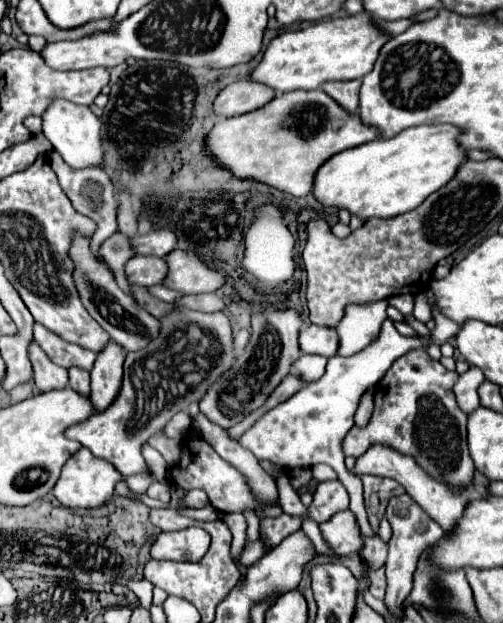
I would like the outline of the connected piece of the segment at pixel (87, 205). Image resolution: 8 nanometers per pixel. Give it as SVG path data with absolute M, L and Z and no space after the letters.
M50 152L50 162L52 162L52 170L56 172L62 190L66 192L66 196L70 198L72 206L76 208L76 212L92 218L96 222L96 232L92 234L92 252L98 252L98 246L102 240L106 240L110 234L116 232L116 212L118 212L118 202L114 196L114 188L112 188L112 180L108 180L108 174L102 168L84 168L84 170L76 170L70 168L68 164L64 164L64 160L58 156L58 152Z

